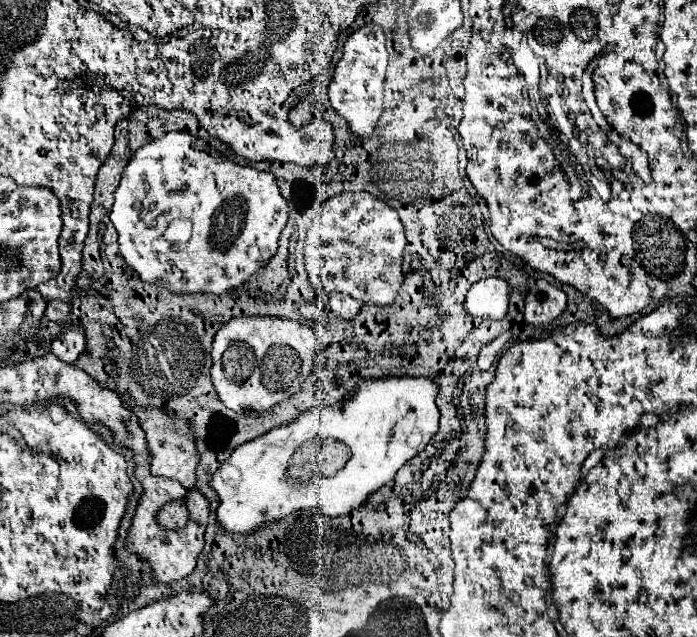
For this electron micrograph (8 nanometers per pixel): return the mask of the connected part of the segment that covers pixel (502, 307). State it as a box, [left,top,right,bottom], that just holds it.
[463,277,509,321]

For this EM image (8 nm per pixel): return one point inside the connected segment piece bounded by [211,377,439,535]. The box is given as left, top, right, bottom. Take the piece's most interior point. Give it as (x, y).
(388, 421)

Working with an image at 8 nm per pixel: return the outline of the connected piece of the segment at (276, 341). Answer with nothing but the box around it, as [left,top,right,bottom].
[211,317,319,413]

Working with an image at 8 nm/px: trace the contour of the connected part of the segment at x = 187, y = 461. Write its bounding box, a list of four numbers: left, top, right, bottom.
[133,409,199,489]

